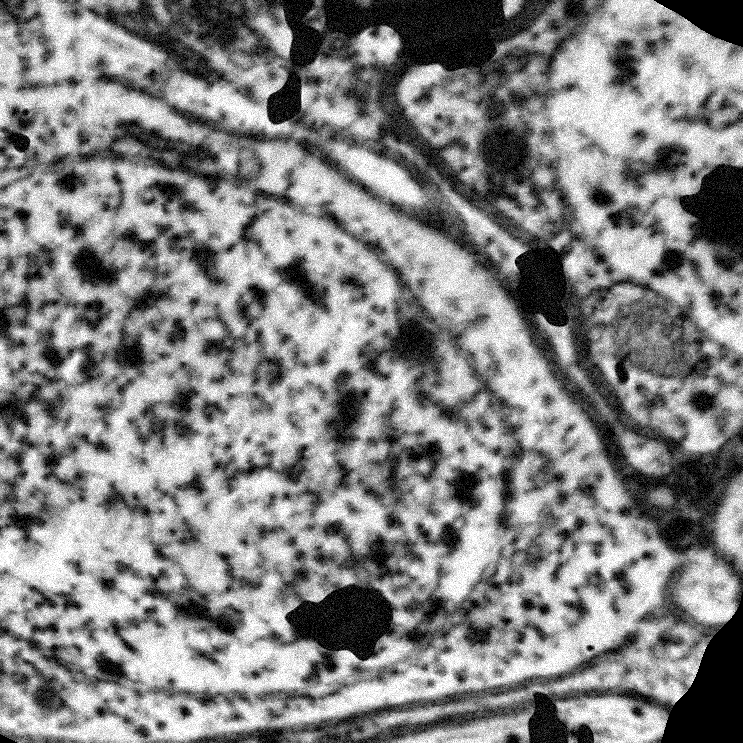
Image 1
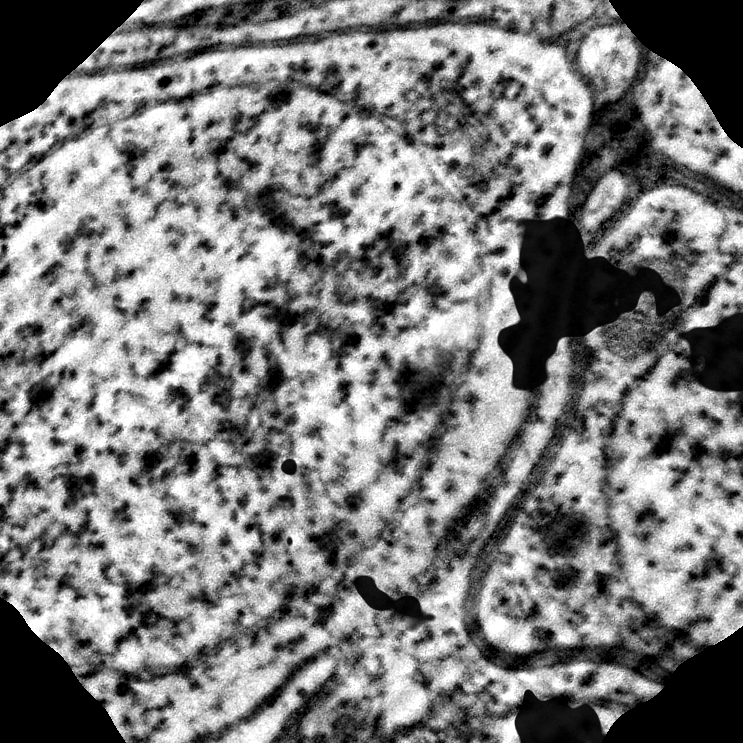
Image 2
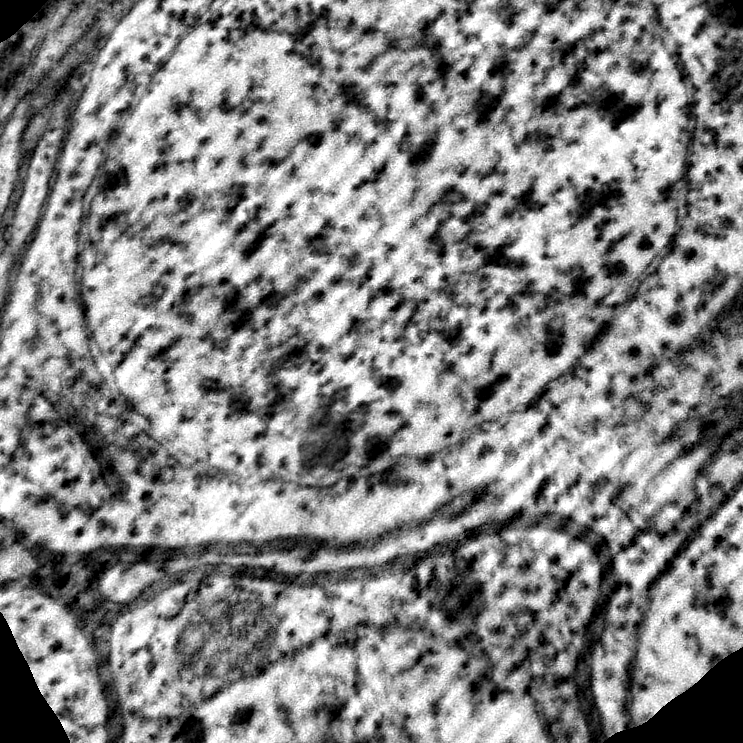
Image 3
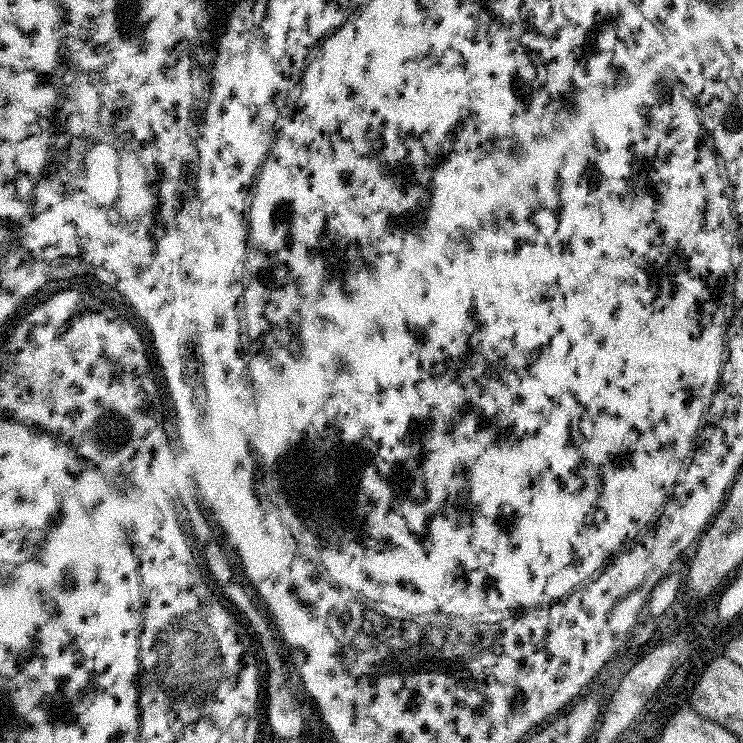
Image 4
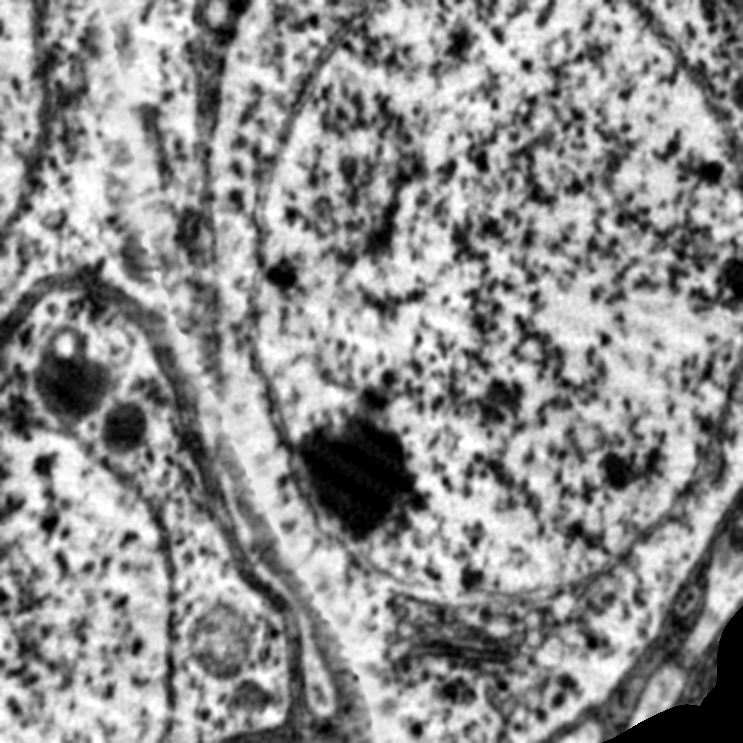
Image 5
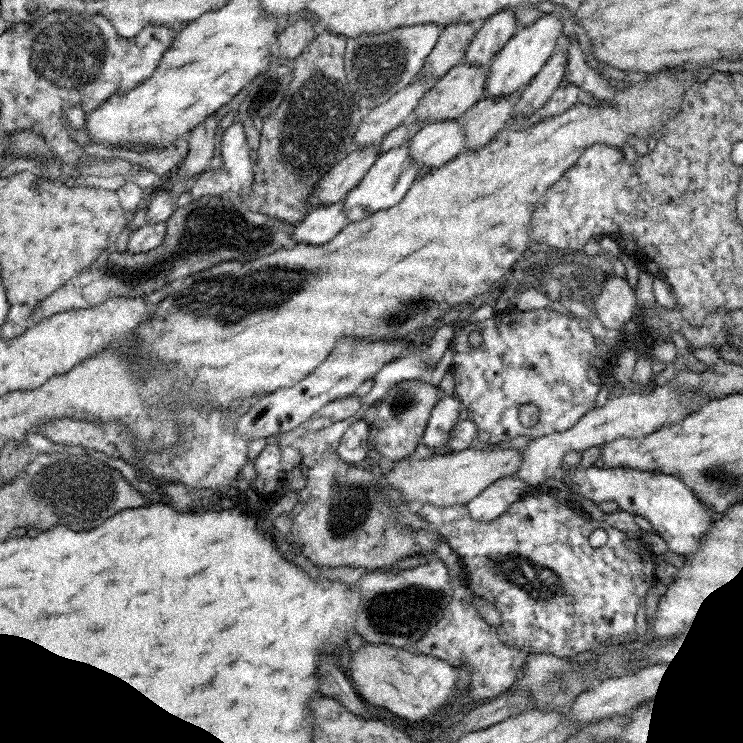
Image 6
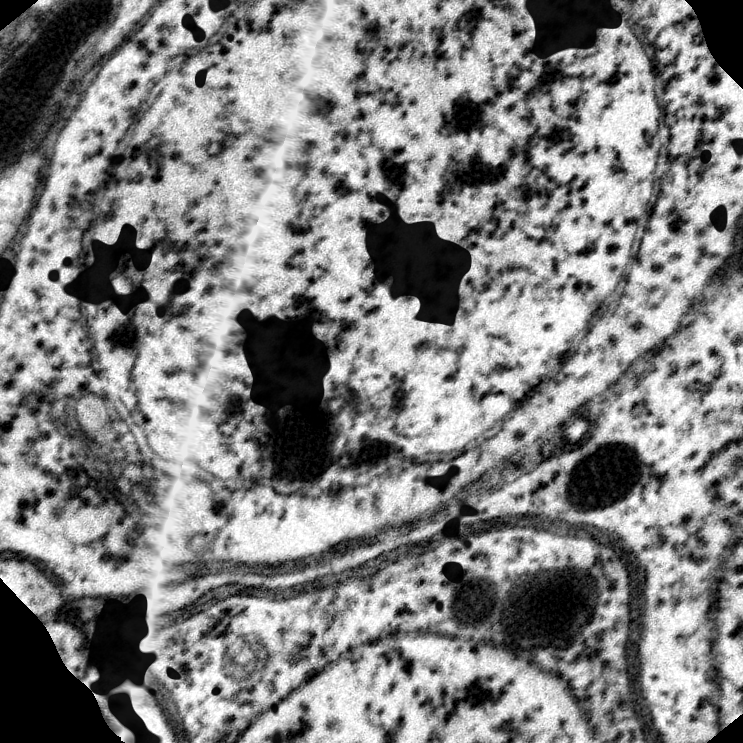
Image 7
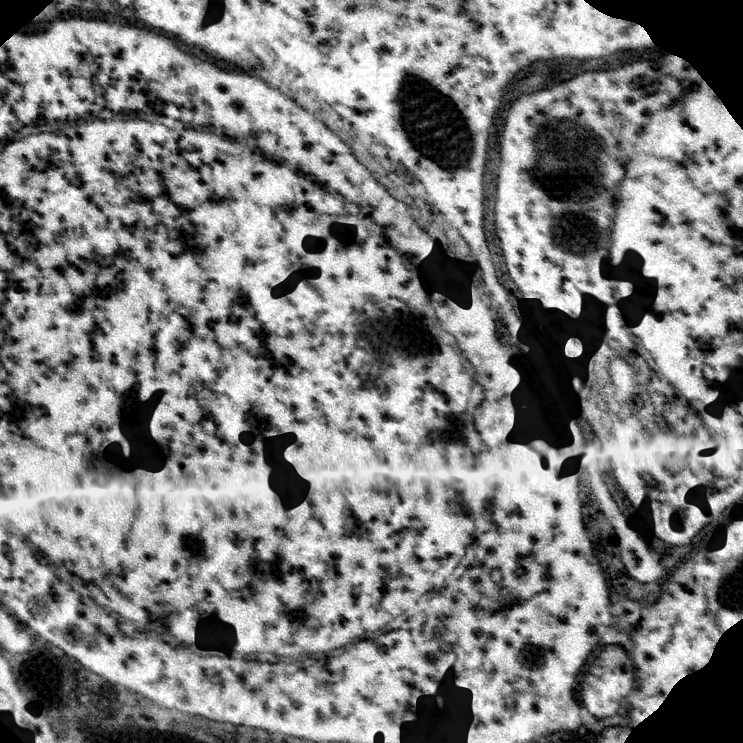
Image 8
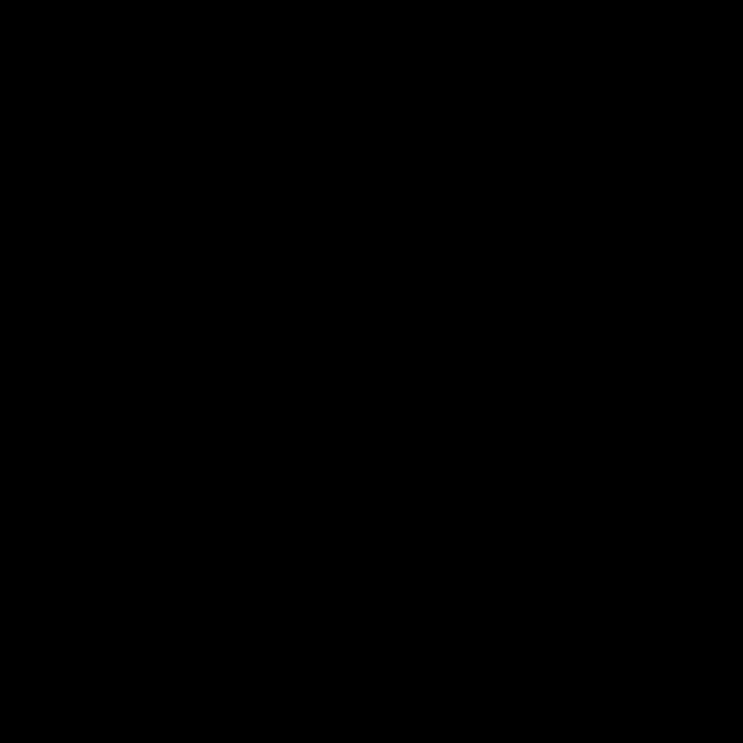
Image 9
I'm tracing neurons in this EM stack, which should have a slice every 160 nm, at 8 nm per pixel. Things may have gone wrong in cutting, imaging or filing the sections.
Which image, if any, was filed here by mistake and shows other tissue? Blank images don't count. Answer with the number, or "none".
6

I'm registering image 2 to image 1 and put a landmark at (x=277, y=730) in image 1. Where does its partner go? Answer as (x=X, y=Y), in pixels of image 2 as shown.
(x=161, y=62)

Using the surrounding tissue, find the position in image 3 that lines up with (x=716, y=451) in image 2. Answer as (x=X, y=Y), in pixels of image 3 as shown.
(x=357, y=733)

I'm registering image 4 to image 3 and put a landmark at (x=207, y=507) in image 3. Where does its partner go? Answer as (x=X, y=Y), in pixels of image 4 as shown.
(x=311, y=604)

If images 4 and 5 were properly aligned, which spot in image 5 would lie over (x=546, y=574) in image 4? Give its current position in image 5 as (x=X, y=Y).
(x=585, y=553)

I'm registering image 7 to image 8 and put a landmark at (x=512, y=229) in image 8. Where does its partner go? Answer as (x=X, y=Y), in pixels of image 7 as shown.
(x=489, y=550)

